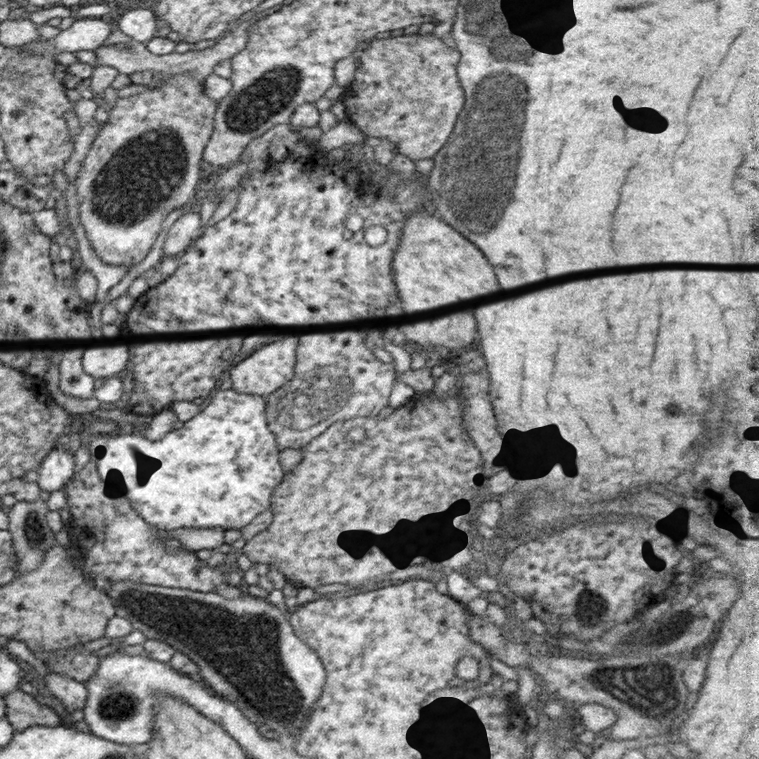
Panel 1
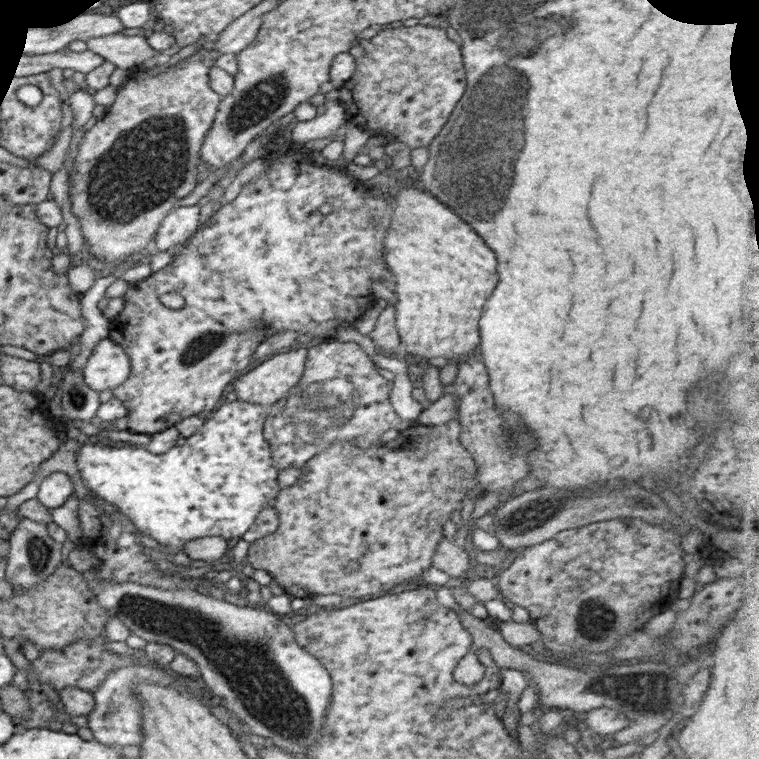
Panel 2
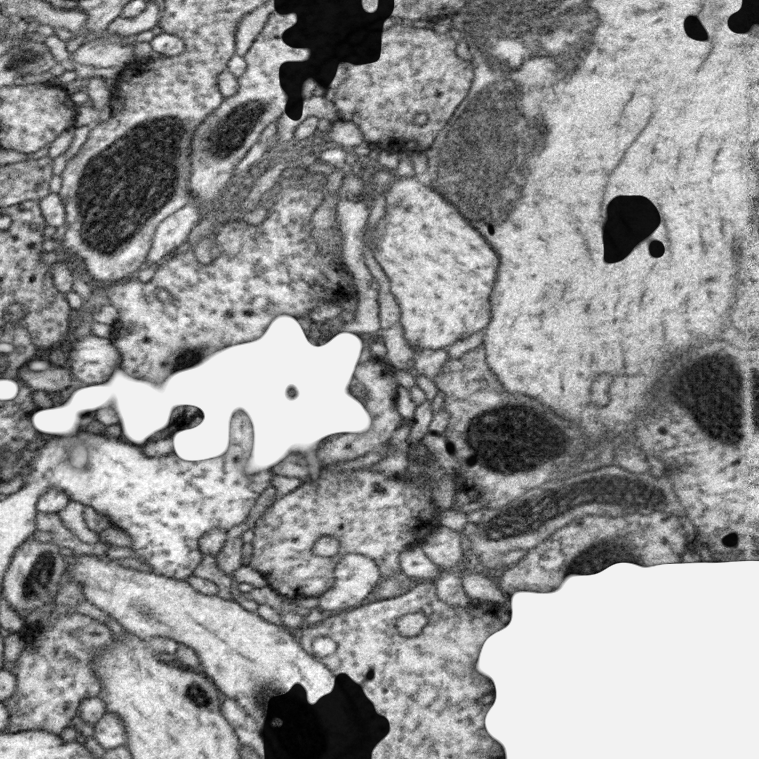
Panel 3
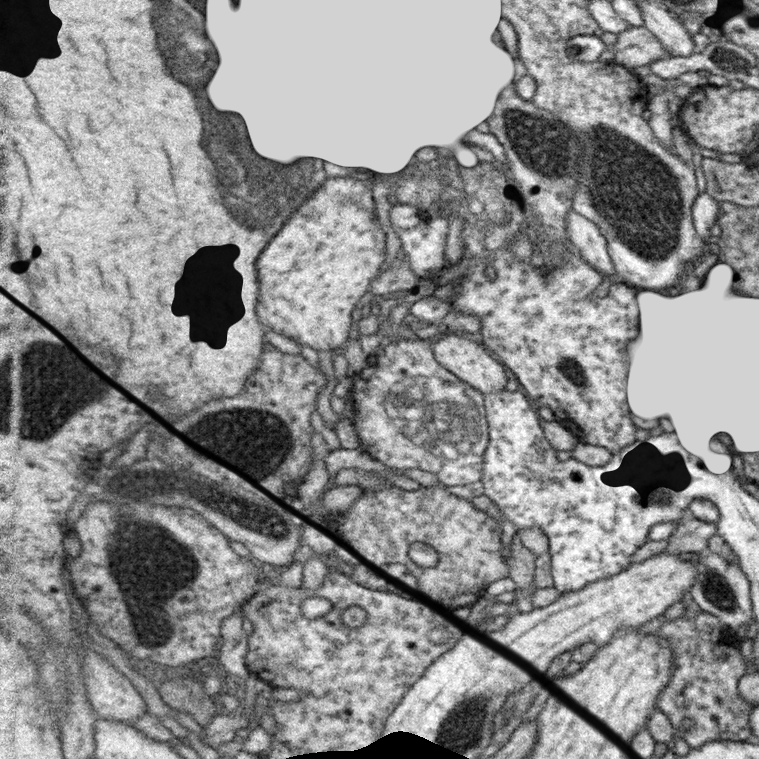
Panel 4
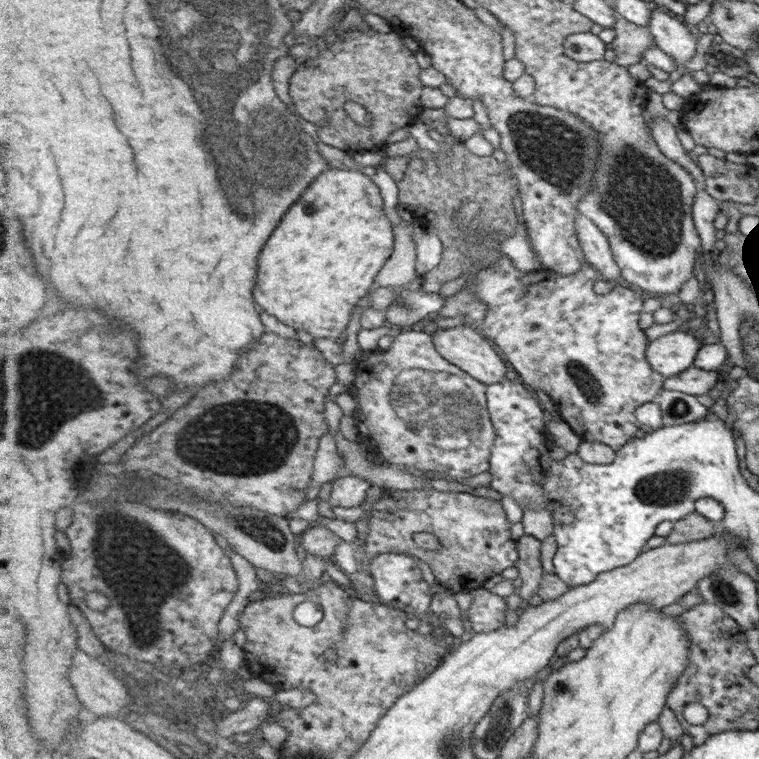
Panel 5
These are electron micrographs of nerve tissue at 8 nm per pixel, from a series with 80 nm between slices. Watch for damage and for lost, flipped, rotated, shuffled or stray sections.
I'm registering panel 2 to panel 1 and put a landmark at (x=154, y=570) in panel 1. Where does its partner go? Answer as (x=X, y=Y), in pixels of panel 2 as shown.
(x=155, y=578)

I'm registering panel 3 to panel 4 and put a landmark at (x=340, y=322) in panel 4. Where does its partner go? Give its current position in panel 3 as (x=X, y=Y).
(x=414, y=317)

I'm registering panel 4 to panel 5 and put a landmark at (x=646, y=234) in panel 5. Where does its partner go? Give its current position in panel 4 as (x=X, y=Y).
(x=644, y=236)

